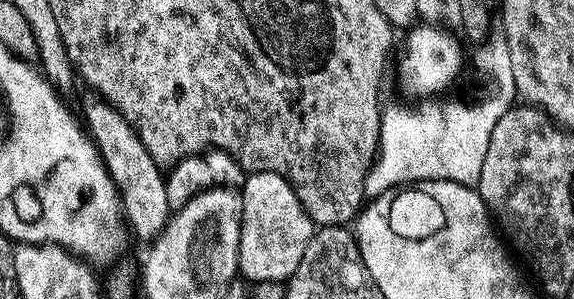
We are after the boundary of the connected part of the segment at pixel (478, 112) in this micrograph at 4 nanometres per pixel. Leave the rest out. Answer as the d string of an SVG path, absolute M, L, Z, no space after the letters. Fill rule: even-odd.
M493 24L487 39L477 49L480 50L470 57L484 84L477 101L424 99L419 103L410 103L414 105L383 106L380 115L380 152L366 177L365 198L371 199L417 181L453 181L459 185L479 186L482 159L486 159L486 147L490 147L490 135L494 135L498 119L513 108L518 94L503 24ZM423 153L444 153L444 161L423 161L420 158Z

